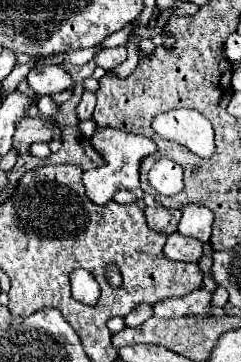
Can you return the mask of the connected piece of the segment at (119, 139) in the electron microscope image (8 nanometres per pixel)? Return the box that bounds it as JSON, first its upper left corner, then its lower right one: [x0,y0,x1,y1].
[82,127,156,205]

